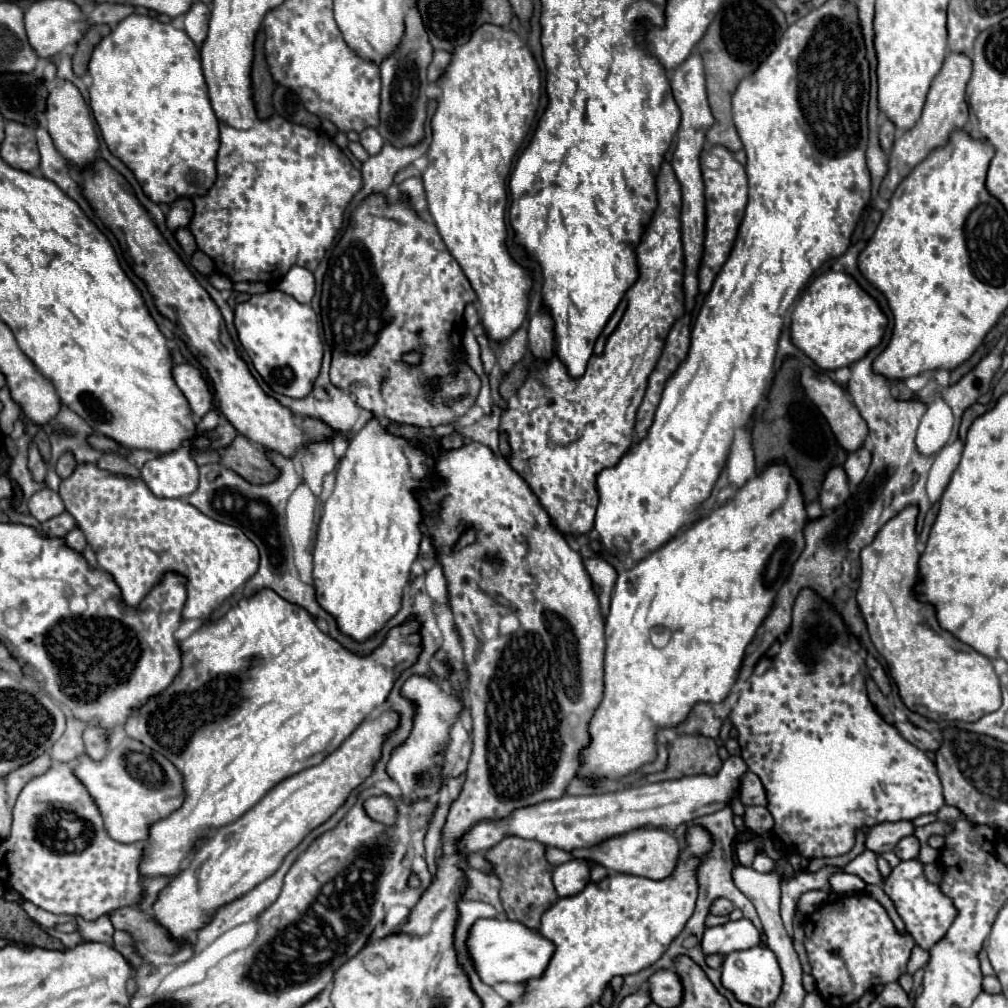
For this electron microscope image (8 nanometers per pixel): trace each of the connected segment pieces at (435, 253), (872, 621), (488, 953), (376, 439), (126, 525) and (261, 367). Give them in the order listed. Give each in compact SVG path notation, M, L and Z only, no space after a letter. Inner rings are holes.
M383 193L367 197L367 201L363 201L363 205L357 205L351 213L343 237L331 251L329 267L323 279L321 321L325 339L333 347L331 383L343 391L357 395L359 405L369 409L371 413L389 417L403 425L435 427L461 419L475 405L475 397L479 393L479 377L467 365L461 365L459 377L451 377L449 355L451 349L461 343L465 331L463 311L469 303L475 301L477 295L469 279L445 247L437 227L433 223L427 223L413 209L407 195L401 195L397 201L389 201ZM411 349L423 353L423 363L417 369L411 369L401 361L401 355ZM431 377L443 379L437 393L423 387Z
M909 505L903 511L899 511L893 519L889 519L881 527L873 543L861 551L861 583L857 591L857 605L867 623L871 643L887 661L891 677L899 687L899 695L911 711L917 711L933 721L941 721L941 719L977 721L979 717L999 709L1001 705L999 677L993 671L991 659L977 653L973 647L965 645L953 633L949 633L947 629L939 625L937 609L933 603L919 601L915 591L921 579L919 553L915 547L917 545L917 533L915 533L917 513L919 513L917 505Z
M477 919L475 925L471 927L467 945L469 945L469 953L475 963L477 973L481 981L487 985L495 985L495 983L525 985L531 979L539 979L545 973L555 953L555 945L547 937L511 919L503 919L503 921L501 919Z
M377 417L369 419L363 429L355 433L345 457L339 459L335 487L331 497L323 503L323 515L317 527L313 585L319 605L337 619L337 625L345 635L351 635L357 641L379 631L401 607L401 595L411 579L411 565L417 559L419 543L423 539L421 493L443 483L435 473L435 463L437 459L427 445L389 433Z
M79 465L71 477L61 481L59 495L95 551L99 567L113 575L125 603L131 607L139 605L165 571L177 571L187 577L187 605L183 607L183 619L203 619L259 569L259 549L255 549L255 543L241 529L203 515L183 499L155 497L139 477L115 477L97 465Z
M277 289L253 295L249 301L235 307L235 329L243 351L251 357L257 373L275 393L293 399L307 397L307 393L311 393L321 369L323 345L317 315L309 305L297 303L291 295Z

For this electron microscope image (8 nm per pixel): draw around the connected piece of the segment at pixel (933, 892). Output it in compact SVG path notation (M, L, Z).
M917 859L911 861L901 861L891 875L885 879L883 883L885 893L891 897L891 901L897 907L897 913L901 915L901 919L905 921L905 929L911 933L911 937L915 939L915 943L921 949L931 949L949 929L949 925L955 919L955 907L951 903L949 897L945 897L937 885L929 883L923 875L923 863L919 863Z

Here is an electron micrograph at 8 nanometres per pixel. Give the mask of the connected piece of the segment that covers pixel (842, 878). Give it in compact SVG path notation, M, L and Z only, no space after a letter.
M835 873L829 877L829 889L839 895L851 895L865 889L865 881L861 877L855 877L851 873Z

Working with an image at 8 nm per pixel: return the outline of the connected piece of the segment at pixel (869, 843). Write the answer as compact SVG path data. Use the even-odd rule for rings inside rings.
M897 821L897 823L879 823L871 827L865 835L865 847L877 855L885 851L893 851L899 839L907 837L913 833L913 823L911 821Z

